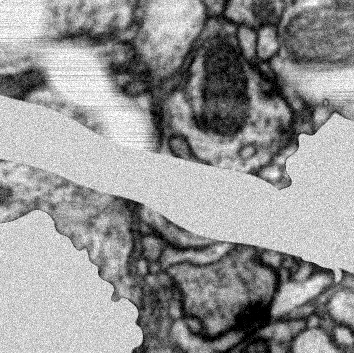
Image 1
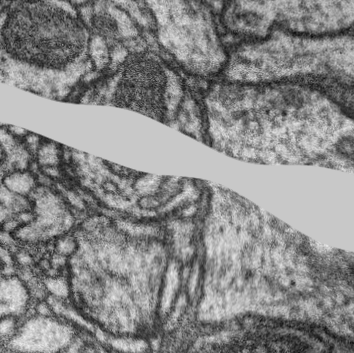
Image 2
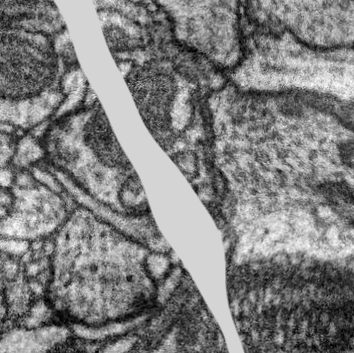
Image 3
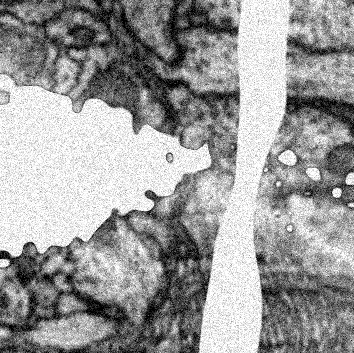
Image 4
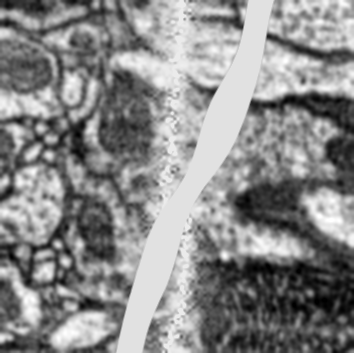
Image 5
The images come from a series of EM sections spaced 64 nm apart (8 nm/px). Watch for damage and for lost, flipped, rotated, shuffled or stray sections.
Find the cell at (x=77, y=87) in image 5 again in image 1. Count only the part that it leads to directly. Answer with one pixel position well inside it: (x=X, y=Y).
(x=267, y=43)

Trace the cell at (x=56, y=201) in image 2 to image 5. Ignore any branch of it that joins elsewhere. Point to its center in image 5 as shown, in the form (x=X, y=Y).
(x=33, y=212)

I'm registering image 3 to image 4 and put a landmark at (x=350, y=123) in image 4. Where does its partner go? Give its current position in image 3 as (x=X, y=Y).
(x=338, y=118)

